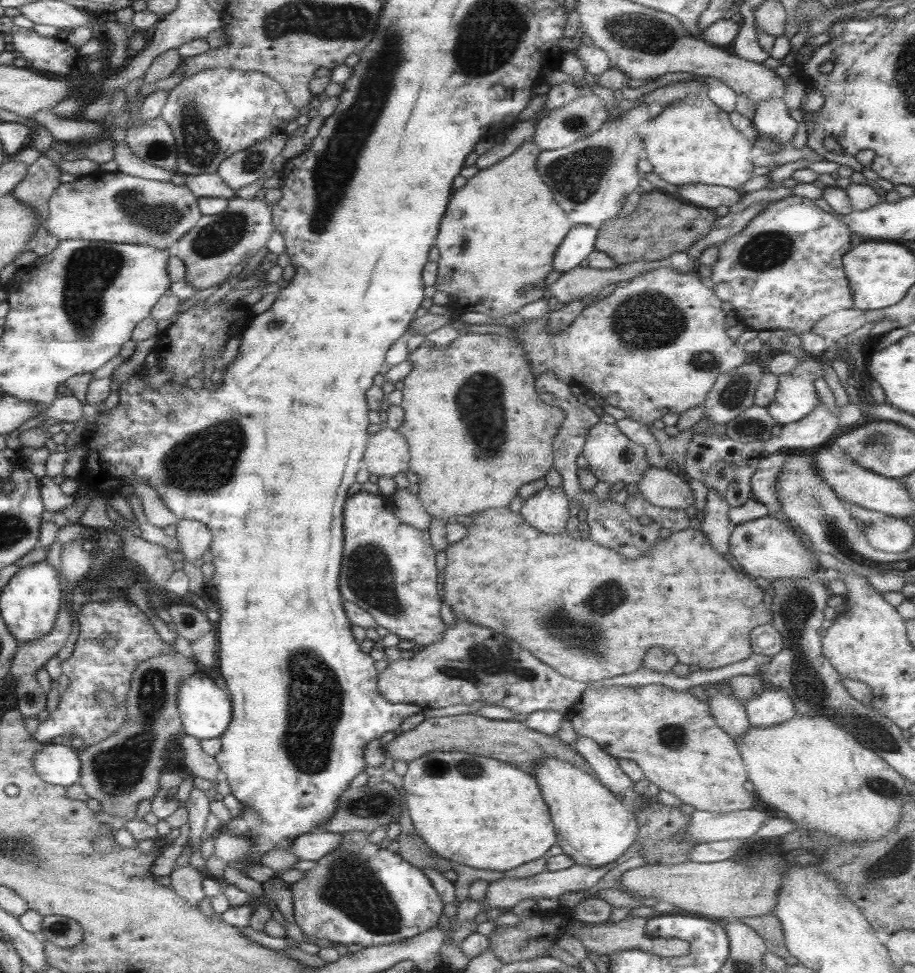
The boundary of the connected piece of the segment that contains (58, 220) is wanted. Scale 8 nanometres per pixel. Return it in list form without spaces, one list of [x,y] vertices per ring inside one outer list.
[[[118,170],[90,174],[75,178],[71,182],[60,183],[48,198],[47,216],[43,222],[43,232],[60,240],[103,241],[121,244],[151,246],[155,250],[168,250],[186,230],[189,230],[202,214],[198,211],[197,197],[185,185],[175,185],[169,181],[149,180],[132,177]]]

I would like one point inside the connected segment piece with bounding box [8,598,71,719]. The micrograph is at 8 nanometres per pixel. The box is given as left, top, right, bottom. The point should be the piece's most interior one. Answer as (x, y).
(31, 656)

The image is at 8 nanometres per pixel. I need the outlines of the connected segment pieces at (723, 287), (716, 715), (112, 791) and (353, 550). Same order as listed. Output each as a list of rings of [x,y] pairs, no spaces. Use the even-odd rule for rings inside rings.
[[[790,194],[772,201],[743,230],[718,245],[717,260],[709,274],[713,294],[740,316],[745,329],[809,332],[820,318],[836,310],[852,308],[851,289],[841,263],[851,247],[851,236],[838,216],[819,209],[811,199]]]
[[[710,689],[710,692],[705,694],[707,694],[706,700],[713,720],[731,739],[743,735],[748,730],[750,724],[744,707],[740,706],[732,696],[719,693],[715,689]]]
[[[170,648],[166,654],[154,656],[145,662],[140,662],[134,667],[130,678],[130,687],[126,696],[126,719],[119,729],[113,731],[113,735],[101,742],[84,747],[78,759],[80,769],[77,784],[83,789],[87,798],[97,800],[101,804],[101,811],[118,818],[135,818],[138,802],[151,800],[160,786],[158,776],[161,774],[163,759],[161,754],[165,743],[175,734],[183,735],[183,728],[177,712],[177,691],[184,678],[198,672],[199,666],[195,662],[187,660],[183,655]]]
[[[361,491],[345,499],[341,511],[343,528],[342,557],[338,574],[338,590],[342,600],[356,604],[374,618],[376,626],[386,628],[401,640],[411,640],[415,649],[435,642],[443,632],[439,617],[442,603],[437,596],[439,571],[435,569],[435,551],[427,531],[419,531],[402,524],[392,512],[391,501],[381,495],[374,496]]]

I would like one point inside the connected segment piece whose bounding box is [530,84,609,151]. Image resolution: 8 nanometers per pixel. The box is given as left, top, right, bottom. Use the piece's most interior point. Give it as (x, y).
(577, 119)

